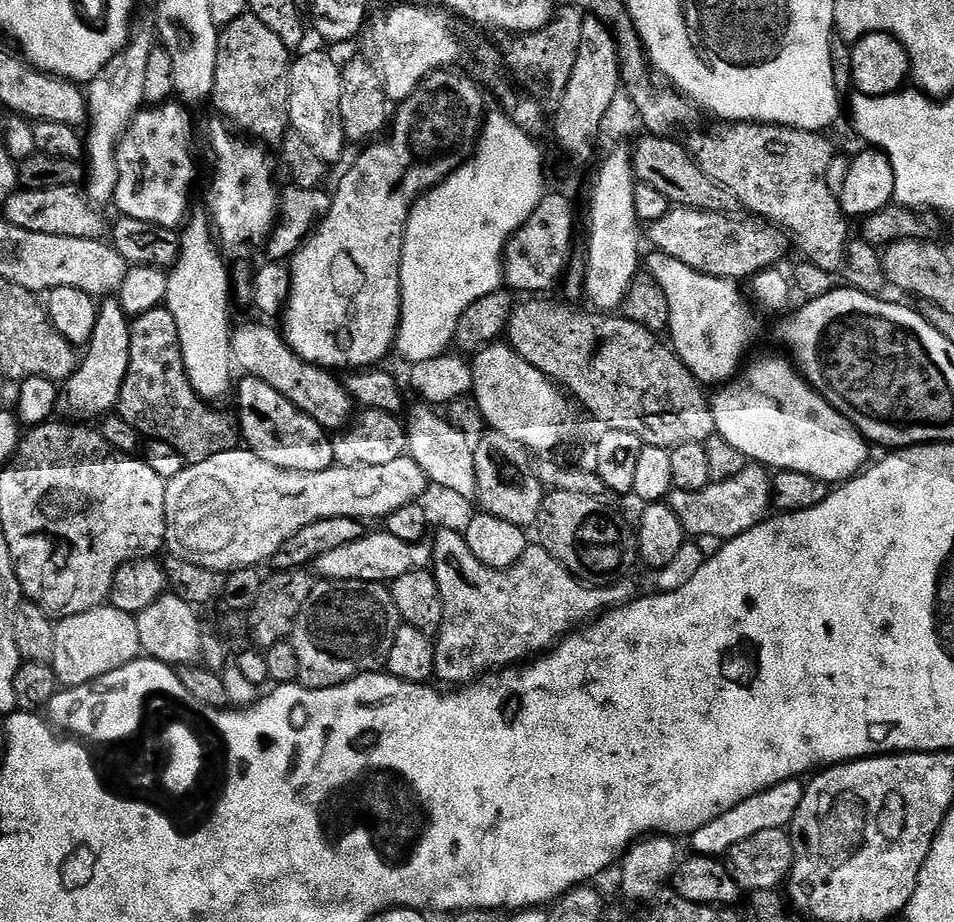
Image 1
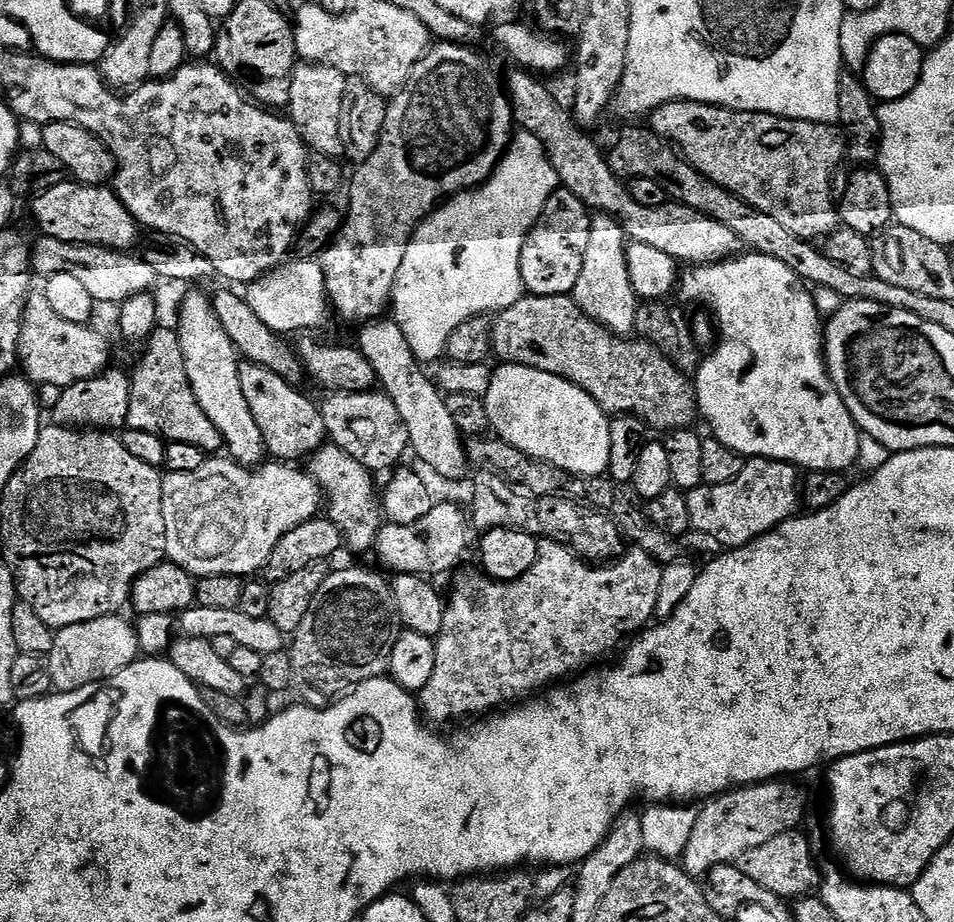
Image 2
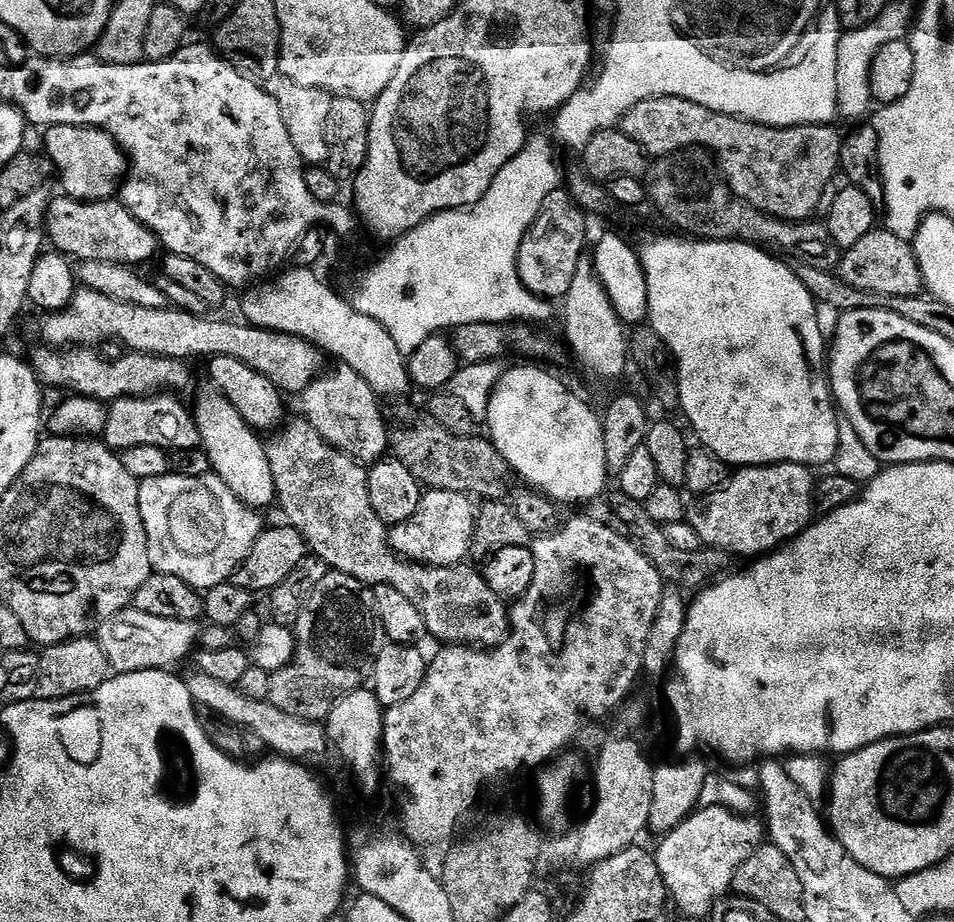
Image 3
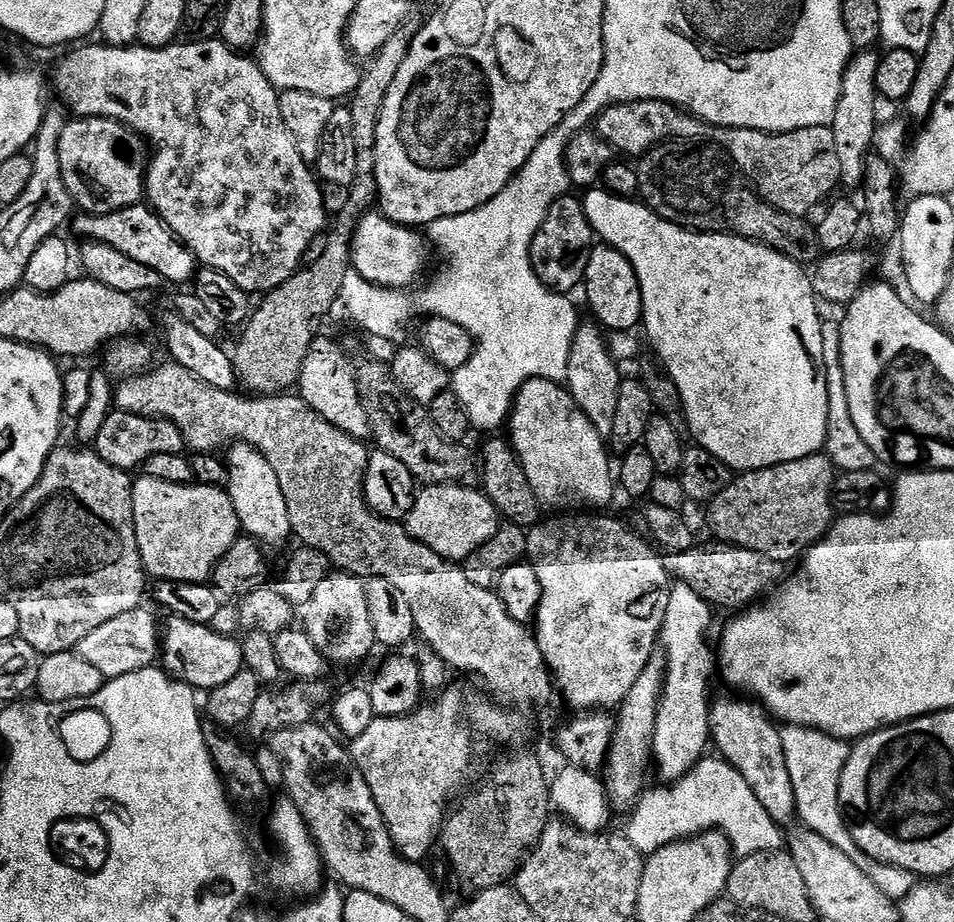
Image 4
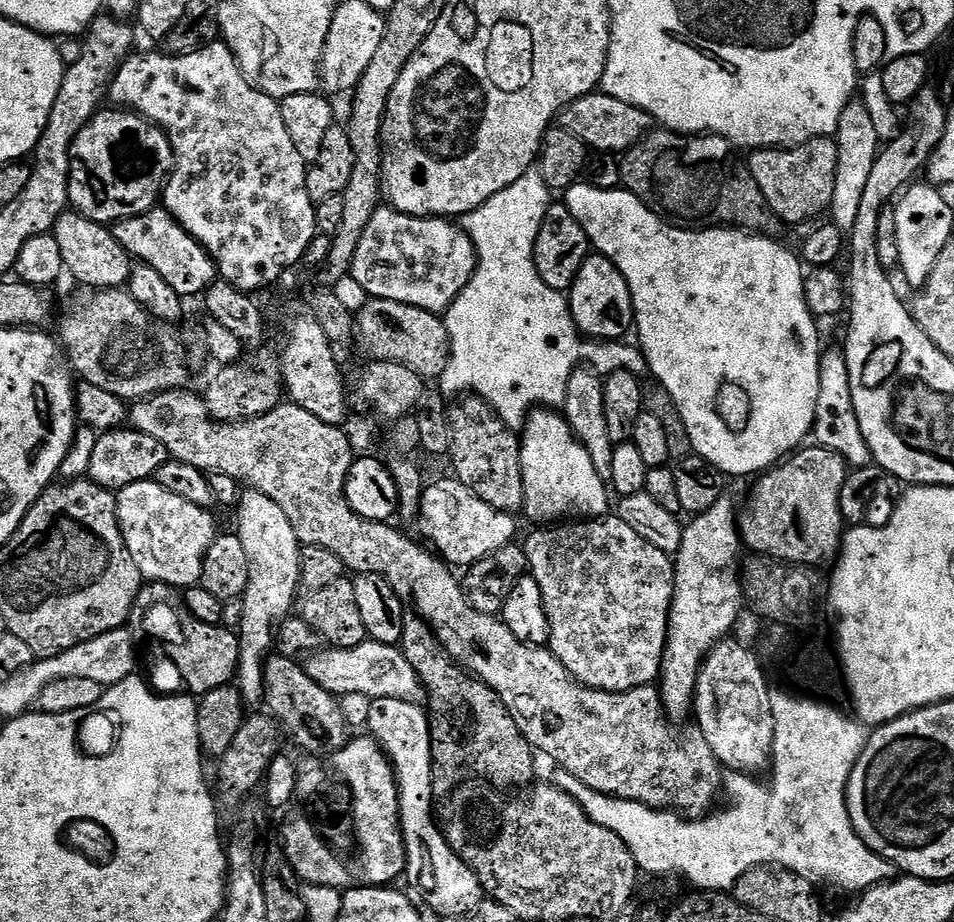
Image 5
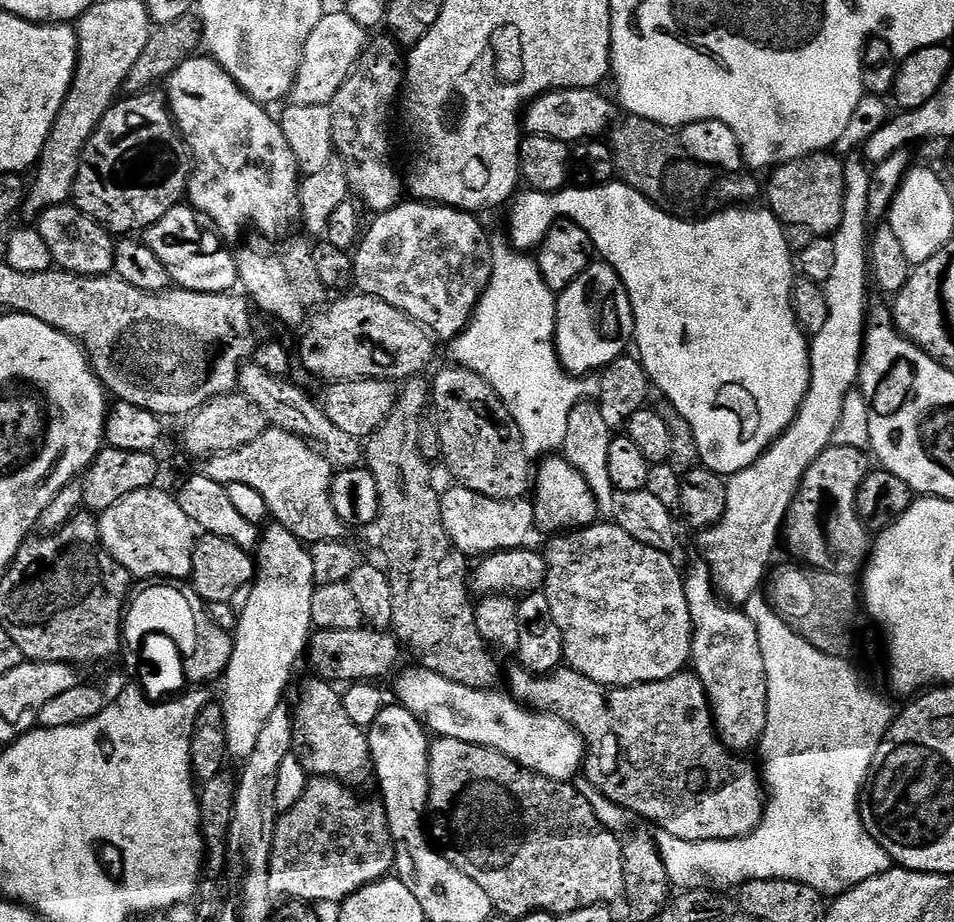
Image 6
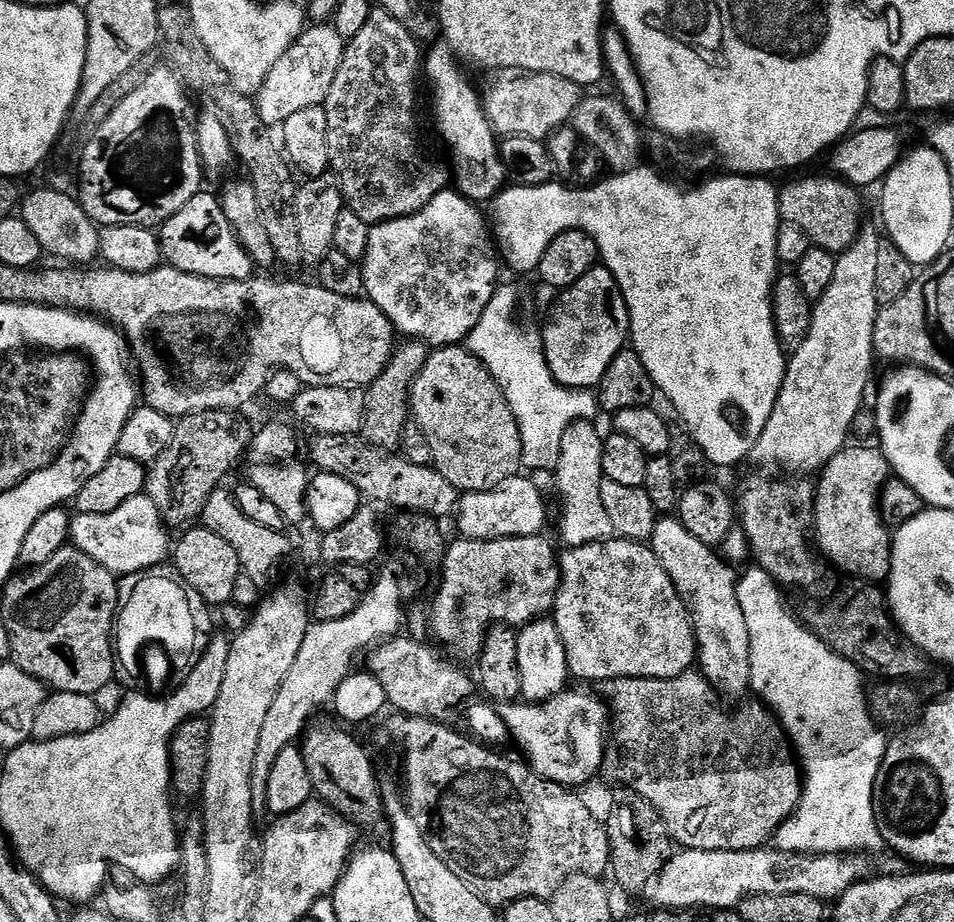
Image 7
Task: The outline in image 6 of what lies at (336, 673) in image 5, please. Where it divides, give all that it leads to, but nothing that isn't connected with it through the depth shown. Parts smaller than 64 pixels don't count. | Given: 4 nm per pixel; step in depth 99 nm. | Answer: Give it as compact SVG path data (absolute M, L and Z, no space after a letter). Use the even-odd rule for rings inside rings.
M419 666L404 671L394 684L397 703L409 710L427 731L434 732L433 735L500 752L521 768L551 780L571 781L584 763L586 741L580 733L565 720L547 712L529 710L509 693L496 691L462 686Z

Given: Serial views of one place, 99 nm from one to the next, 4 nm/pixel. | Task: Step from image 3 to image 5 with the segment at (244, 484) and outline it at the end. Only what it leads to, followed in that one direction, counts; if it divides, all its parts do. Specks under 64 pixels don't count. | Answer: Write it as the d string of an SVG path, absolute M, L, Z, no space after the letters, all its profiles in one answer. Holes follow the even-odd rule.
M248 490L241 495L234 508L236 528L234 534L246 550L250 562L250 582L242 597L244 613L240 616L240 668L236 671L238 685L245 705L259 705L264 698L264 665L274 648L278 629L290 616L296 604L296 591L301 591L301 549L298 534L290 526L282 506L266 494Z

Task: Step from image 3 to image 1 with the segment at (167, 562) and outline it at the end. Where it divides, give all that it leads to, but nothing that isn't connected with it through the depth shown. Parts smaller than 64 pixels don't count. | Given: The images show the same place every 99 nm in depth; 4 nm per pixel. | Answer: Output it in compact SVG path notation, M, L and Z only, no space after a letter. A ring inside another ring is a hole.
M233 446L233 448L222 454L214 454L214 458L206 458L197 464L189 463L176 477L168 481L168 489L166 490L166 538L164 542L167 551L173 557L194 566L209 568L210 571L229 574L239 568L256 568L262 565L260 563L263 560L264 563L271 561L273 554L282 546L282 542L294 538L294 534L298 534L298 530L310 526L310 522L318 522L326 518L342 518L343 516L361 522L369 522L368 520L383 521L390 514L394 514L394 510L402 510L402 506L417 503L423 492L428 488L429 483L428 476L422 470L422 466L418 466L418 462L414 462L411 455L408 454L402 455L394 459L394 462L382 466L360 465L357 468L333 466L321 472L299 472L298 470L282 470L278 466L270 466L270 462L258 458L258 454L254 454L252 449L247 446Z

